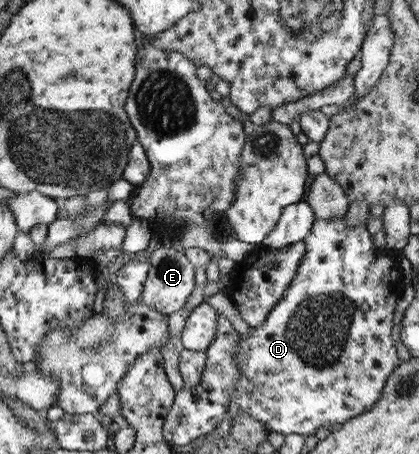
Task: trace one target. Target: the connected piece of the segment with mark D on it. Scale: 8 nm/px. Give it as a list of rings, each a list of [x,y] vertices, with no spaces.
[[[344,216],[339,218],[330,218],[329,220],[316,220],[313,223],[312,229],[310,230],[309,236],[305,238],[306,242],[306,255],[302,259],[300,263],[300,268],[297,269],[297,277],[293,280],[293,284],[288,288],[284,298],[280,300],[279,303],[276,304],[275,307],[272,308],[272,312],[268,316],[266,316],[266,320],[264,320],[263,324],[260,326],[251,327],[251,333],[247,335],[247,337],[242,337],[238,346],[238,354],[236,354],[236,359],[238,360],[238,367],[242,370],[242,378],[236,382],[236,389],[234,392],[234,396],[232,396],[232,400],[237,403],[239,406],[239,412],[247,412],[247,414],[251,414],[251,417],[255,417],[257,420],[260,420],[262,423],[265,423],[270,429],[273,429],[273,432],[281,432],[281,434],[300,434],[301,436],[307,437],[308,435],[313,435],[321,426],[332,426],[335,428],[336,425],[342,425],[343,423],[347,423],[349,419],[356,418],[363,414],[363,412],[367,412],[375,406],[377,402],[379,402],[381,396],[384,392],[385,383],[388,382],[390,376],[392,376],[392,372],[396,370],[397,367],[400,366],[402,360],[397,358],[397,350],[395,350],[395,346],[393,346],[393,340],[391,340],[391,326],[393,326],[393,308],[395,308],[395,304],[397,304],[397,300],[399,300],[399,296],[403,290],[403,284],[401,284],[401,268],[399,259],[397,259],[397,254],[399,249],[375,249],[373,246],[373,241],[369,232],[366,229],[366,224],[361,223],[357,227],[349,227],[347,225],[347,221],[345,221]]]

